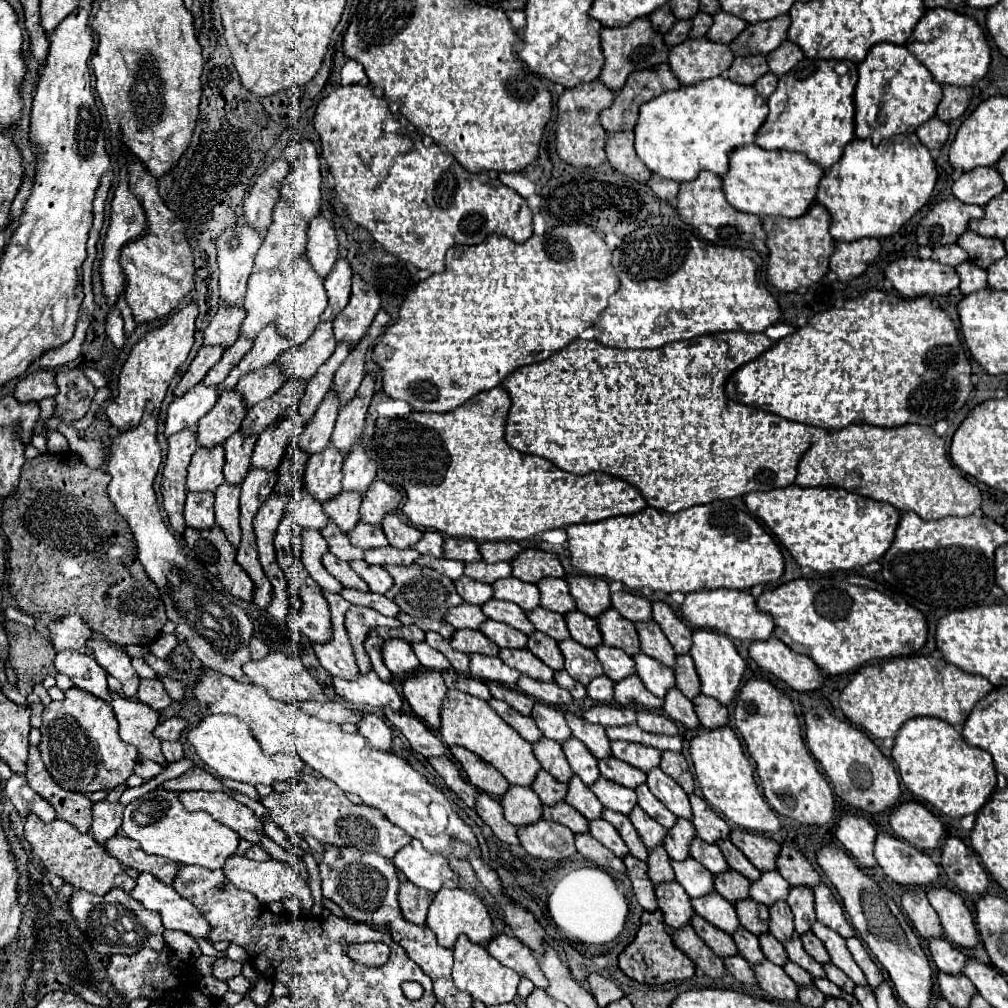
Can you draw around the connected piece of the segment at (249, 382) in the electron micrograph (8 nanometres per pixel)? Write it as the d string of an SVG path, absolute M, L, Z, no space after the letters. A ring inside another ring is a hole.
M269 365L267 369L261 369L259 373L249 373L239 381L235 391L243 397L243 403L247 409L257 405L259 401L269 399L277 389L281 389L283 377L277 369L277 365Z

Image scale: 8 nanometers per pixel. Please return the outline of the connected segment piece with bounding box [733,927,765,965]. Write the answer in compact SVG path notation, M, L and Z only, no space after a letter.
M737 929L733 935L733 941L739 949L739 955L743 955L751 965L759 965L765 961L765 955L759 947L759 939L753 933L747 933L747 929Z

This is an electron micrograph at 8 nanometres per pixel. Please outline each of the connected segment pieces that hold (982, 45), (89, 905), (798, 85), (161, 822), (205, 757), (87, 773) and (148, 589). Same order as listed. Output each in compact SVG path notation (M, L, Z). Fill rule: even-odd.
M927 9L905 47L931 71L941 85L973 85L989 69L991 53L981 27L967 15L951 9Z
M115 887L105 895L95 895L87 891L75 891L69 899L69 911L79 927L79 931L89 941L91 949L101 955L131 955L143 947L149 949L163 949L163 923L159 913L145 909L139 901L135 901L129 893Z
M803 59L795 69L779 79L775 93L767 99L769 115L763 127L755 135L755 145L763 149L785 149L807 155L809 161L827 169L839 161L843 147L855 137L853 133L853 89L857 81L857 65L853 61L825 61L825 59Z
M163 787L133 799L125 807L121 827L125 835L139 841L147 853L177 861L181 865L201 865L207 869L221 869L223 861L235 853L241 839L233 829L217 823L205 811L187 811L177 799L177 791Z
M209 715L199 721L197 727L193 727L187 733L189 743L195 747L201 761L219 773L219 777L227 777L233 781L243 781L249 785L271 785L273 781L289 781L297 779L303 771L303 763L295 753L279 753L279 755L265 755L259 747L259 743L251 737L251 731L243 721L231 715Z
M79 687L67 689L63 701L51 701L45 707L39 731L41 759L55 783L67 791L87 795L101 789L113 789L133 775L137 749L121 741L111 705Z
M41 453L39 457L25 461L17 491L5 499L1 515L1 529L9 541L9 591L19 609L29 615L47 611L65 617L77 613L91 631L101 633L119 647L151 645L167 623L165 607L157 585L147 577L133 547L123 547L125 553L121 557L109 557L107 553L111 543L135 543L127 523L119 517L115 505L107 497L109 479L111 477L103 469L91 469L75 453Z

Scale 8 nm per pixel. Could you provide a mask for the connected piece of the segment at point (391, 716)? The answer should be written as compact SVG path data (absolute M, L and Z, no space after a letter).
M385 709L383 713L389 719L389 723L393 727L397 727L407 737L411 747L417 753L421 753L423 757L429 759L429 757L445 757L447 755L447 747L443 745L443 741L435 733L431 733L431 729L417 717L407 715L407 713L395 713L391 709Z

